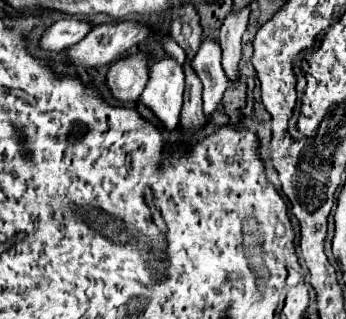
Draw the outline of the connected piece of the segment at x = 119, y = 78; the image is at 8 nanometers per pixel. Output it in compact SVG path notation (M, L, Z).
M136 53L126 59L118 59L110 65L106 75L106 87L110 89L112 97L130 103L138 101L144 87L148 83L148 61L144 55Z

